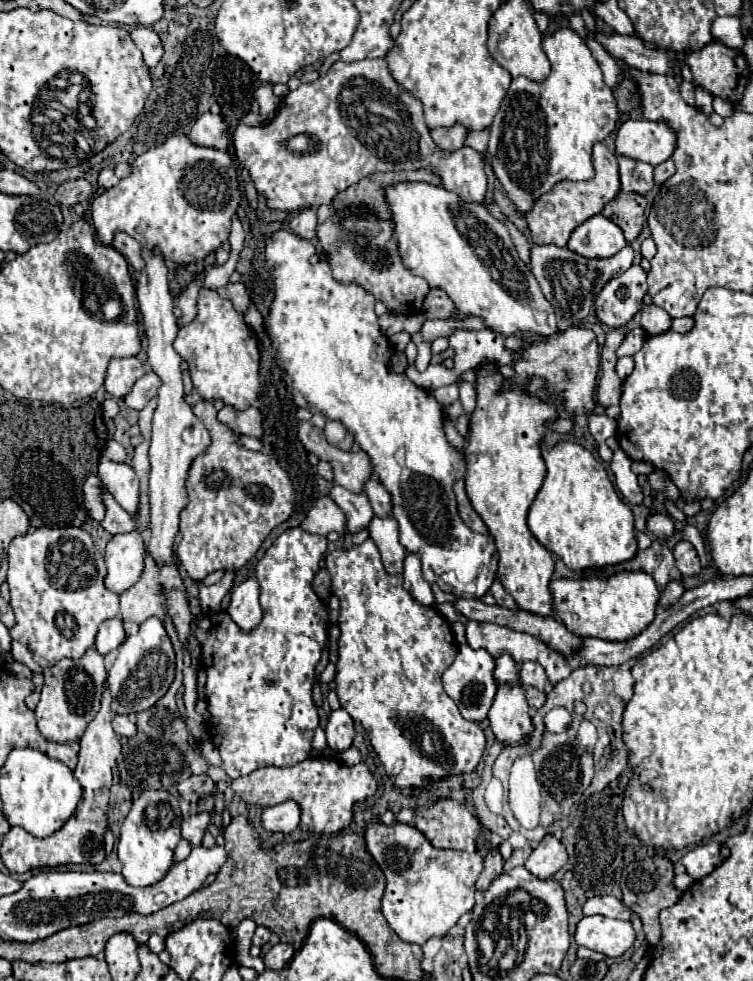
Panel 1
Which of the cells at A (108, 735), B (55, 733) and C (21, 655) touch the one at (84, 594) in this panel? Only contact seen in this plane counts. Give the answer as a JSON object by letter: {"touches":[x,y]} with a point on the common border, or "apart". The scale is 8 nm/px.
{"A":"apart","B":{"touches":[70,657]},"C":{"touches":[31,653]}}

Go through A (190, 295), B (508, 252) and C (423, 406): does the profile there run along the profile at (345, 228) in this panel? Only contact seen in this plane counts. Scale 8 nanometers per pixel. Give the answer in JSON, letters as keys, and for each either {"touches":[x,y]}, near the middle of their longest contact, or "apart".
{"A":"apart","B":{"touches":[402,260]},"C":{"touches":[349,282]}}

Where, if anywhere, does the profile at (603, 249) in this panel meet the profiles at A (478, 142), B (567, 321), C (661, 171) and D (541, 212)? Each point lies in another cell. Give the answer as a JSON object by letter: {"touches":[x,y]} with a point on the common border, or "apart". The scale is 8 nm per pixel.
{"A":"apart","B":{"touches":[595,257]},"C":"apart","D":{"touches":[580,224]}}

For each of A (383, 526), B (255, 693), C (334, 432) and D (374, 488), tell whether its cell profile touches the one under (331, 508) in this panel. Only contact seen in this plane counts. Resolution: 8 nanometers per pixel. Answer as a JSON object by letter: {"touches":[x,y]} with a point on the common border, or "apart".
{"A":"apart","B":{"touches":[311,533]},"C":"apart","D":"apart"}

